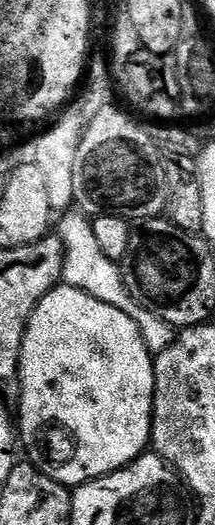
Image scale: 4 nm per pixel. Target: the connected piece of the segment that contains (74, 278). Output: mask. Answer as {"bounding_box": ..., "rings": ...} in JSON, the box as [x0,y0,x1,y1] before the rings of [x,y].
{"bounding_box":[57,212,175,355],"rings":[[[66,212],[58,222],[57,235],[61,238],[64,245],[64,263],[61,276],[64,284],[81,289],[85,293],[90,293],[95,299],[99,299],[108,305],[114,305],[117,309],[123,310],[125,314],[139,327],[139,331],[145,340],[145,346],[149,352],[156,355],[162,353],[171,342],[173,342],[175,333],[170,326],[166,325],[160,317],[147,315],[144,305],[134,299],[125,285],[125,279],[121,276],[120,266],[103,255],[102,248],[95,238],[93,222],[89,220],[82,212]]]}

